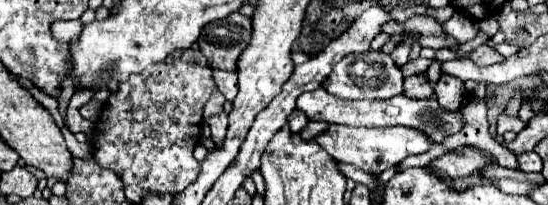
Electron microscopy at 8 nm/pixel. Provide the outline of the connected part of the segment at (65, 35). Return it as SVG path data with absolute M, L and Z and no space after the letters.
M77 19L77 21L61 21L61 23L53 23L51 31L53 31L53 37L57 41L77 43L79 35L83 31L83 23L81 23L81 19Z

